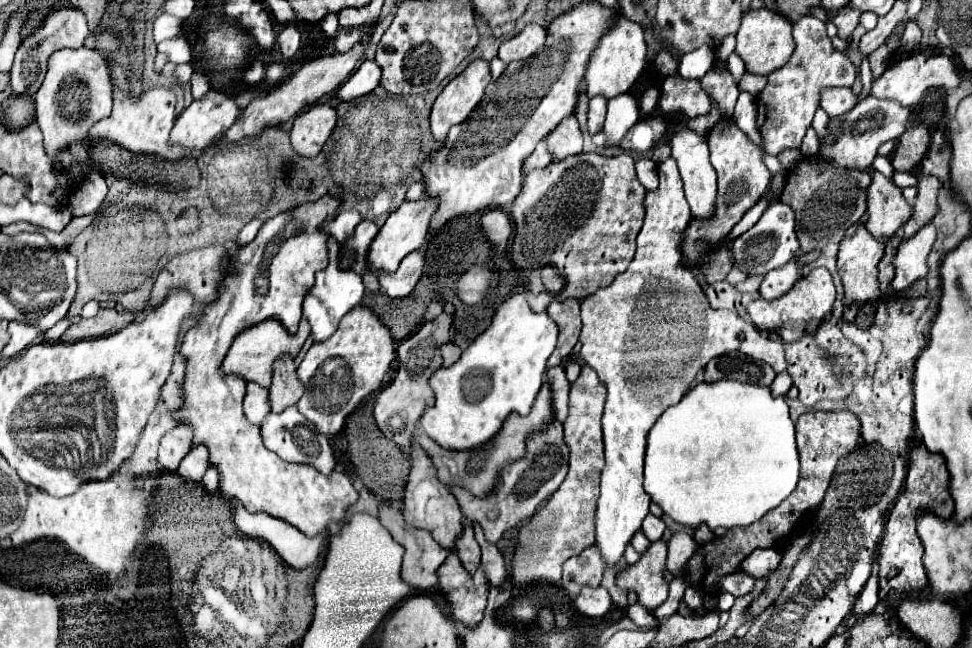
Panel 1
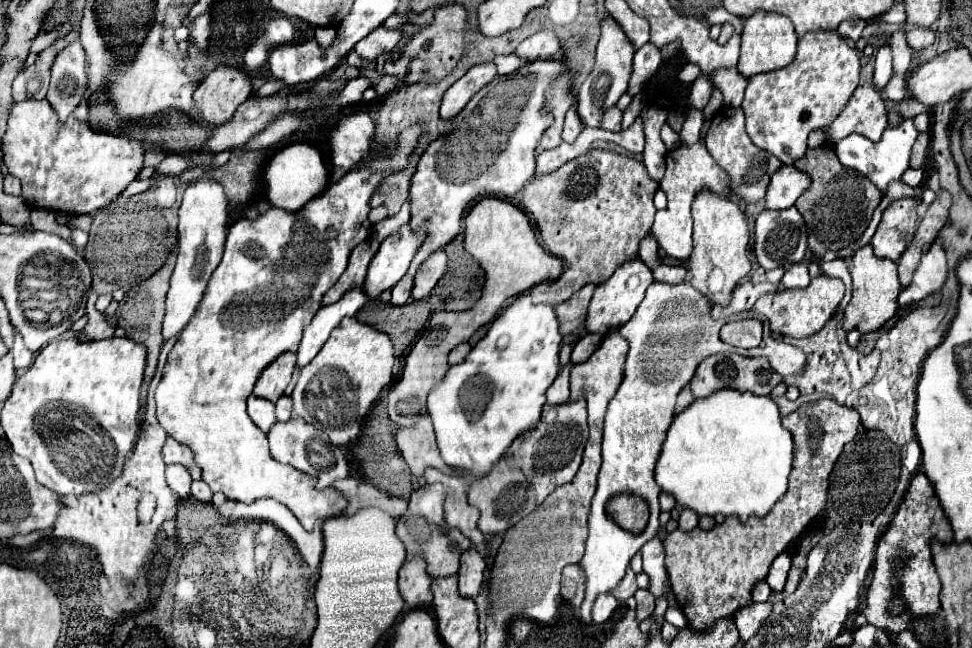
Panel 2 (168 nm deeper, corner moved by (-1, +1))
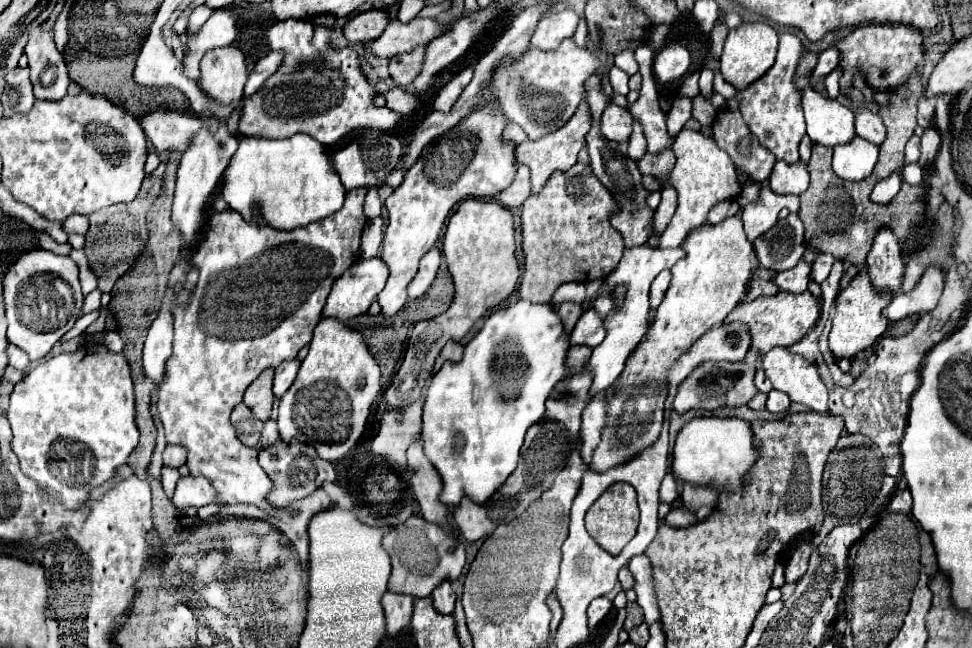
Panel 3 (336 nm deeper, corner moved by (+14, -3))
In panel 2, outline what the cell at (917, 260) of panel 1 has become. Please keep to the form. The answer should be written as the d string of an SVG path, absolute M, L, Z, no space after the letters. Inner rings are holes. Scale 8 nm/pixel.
M937 239L927 253L923 253L923 259L919 263L919 269L913 277L913 283L901 291L897 303L899 307L909 307L913 303L923 301L927 295L937 293L943 289L949 275L947 257L941 245L941 239Z

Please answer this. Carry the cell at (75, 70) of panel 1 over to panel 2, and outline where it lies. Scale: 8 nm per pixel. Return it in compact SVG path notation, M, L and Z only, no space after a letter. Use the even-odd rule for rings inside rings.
M71 43L59 51L57 61L51 67L51 87L47 101L53 105L61 121L65 121L73 113L87 89L85 71L87 57L81 43Z

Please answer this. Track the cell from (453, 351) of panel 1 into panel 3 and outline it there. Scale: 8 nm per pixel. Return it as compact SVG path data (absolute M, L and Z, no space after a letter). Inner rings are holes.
M454 341L446 343L444 349L442 349L442 353L440 353L440 357L438 357L438 361L436 361L434 371L438 371L438 367L440 367L444 361L458 361L458 357L462 355L462 349L464 349L464 347L462 347L460 343L454 343Z

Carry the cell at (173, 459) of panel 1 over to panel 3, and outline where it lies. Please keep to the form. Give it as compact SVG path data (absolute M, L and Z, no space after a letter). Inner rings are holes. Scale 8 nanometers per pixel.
M166 445L164 453L162 453L162 461L166 467L180 469L186 463L186 449L180 445Z

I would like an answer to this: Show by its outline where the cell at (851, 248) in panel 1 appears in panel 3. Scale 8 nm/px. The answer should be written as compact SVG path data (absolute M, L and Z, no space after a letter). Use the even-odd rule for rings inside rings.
M862 269L838 295L836 299L836 317L830 331L830 351L834 357L852 359L856 353L868 349L888 327L888 319L882 319L882 309L892 299L888 289L876 289L868 277L868 271Z

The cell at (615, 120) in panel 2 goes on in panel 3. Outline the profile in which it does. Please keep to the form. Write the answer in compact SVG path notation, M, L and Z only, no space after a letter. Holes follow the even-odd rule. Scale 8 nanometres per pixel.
M610 103L602 113L602 135L610 141L628 141L630 133L632 133L630 111Z

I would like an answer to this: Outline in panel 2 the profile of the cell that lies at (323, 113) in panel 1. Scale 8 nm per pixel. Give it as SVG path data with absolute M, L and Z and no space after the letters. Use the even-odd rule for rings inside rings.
M367 113L347 115L331 131L331 161L343 173L351 171L363 157L369 155L375 139L375 121Z

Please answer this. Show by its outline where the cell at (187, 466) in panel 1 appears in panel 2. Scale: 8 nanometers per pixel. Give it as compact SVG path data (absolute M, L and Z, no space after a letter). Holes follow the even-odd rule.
M167 465L167 483L181 499L191 495L191 475L183 465Z

